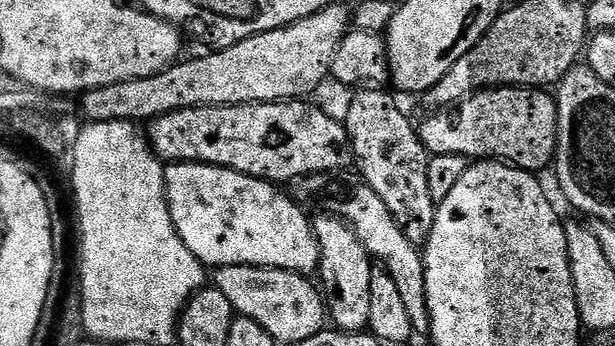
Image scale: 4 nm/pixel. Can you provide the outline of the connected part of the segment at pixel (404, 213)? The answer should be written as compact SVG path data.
M360 88L348 102L348 111L342 115L344 130L348 134L351 157L356 158L363 185L374 188L378 197L390 208L390 216L398 220L398 228L406 232L406 240L417 248L423 247L434 228L436 207L426 181L426 168L430 157L422 144L419 129L400 111L400 106L384 88Z

